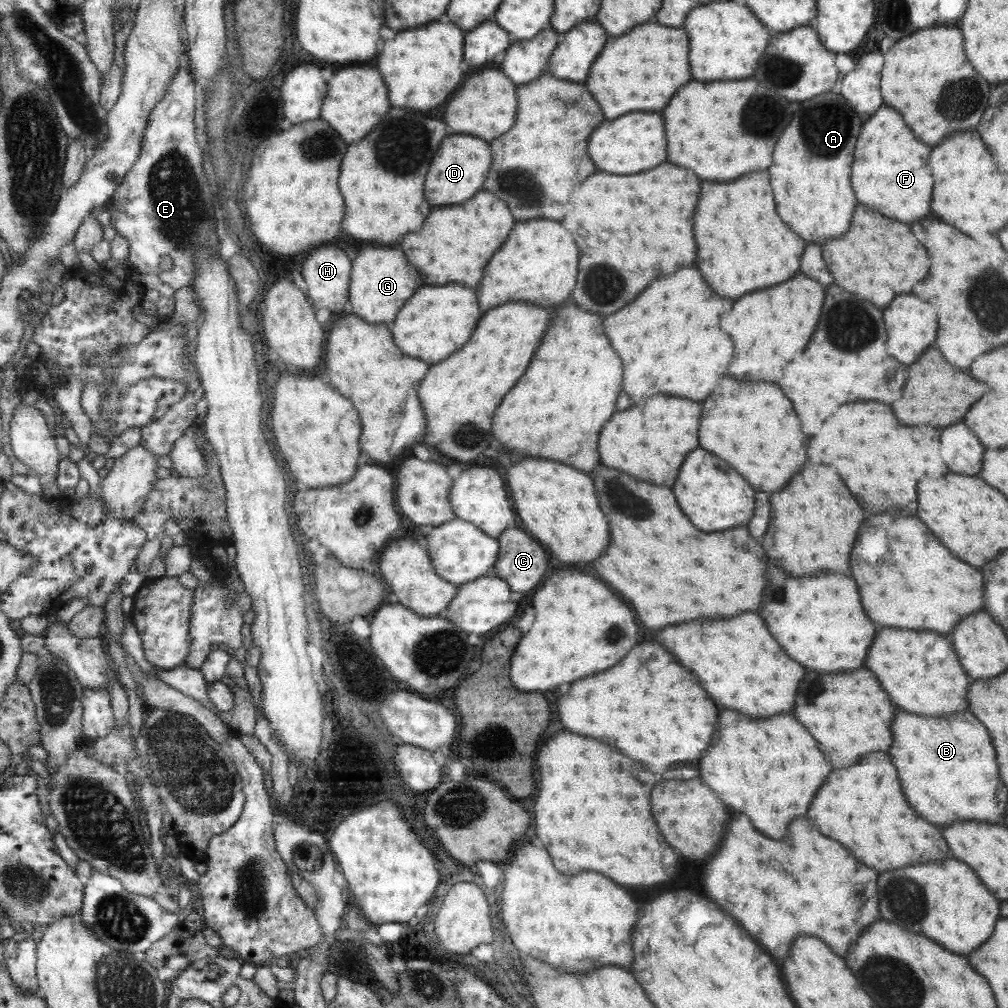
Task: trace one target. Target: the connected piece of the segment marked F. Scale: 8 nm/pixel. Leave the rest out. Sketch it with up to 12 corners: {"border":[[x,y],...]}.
{"border":[[888,106],[864,124],[852,184],[908,224],[930,212],[930,146]]}

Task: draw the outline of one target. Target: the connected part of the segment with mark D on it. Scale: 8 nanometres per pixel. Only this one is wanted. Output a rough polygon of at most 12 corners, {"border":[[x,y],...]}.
{"border":[[444,140],[428,174],[436,206],[470,200],[484,184],[488,142]]}

